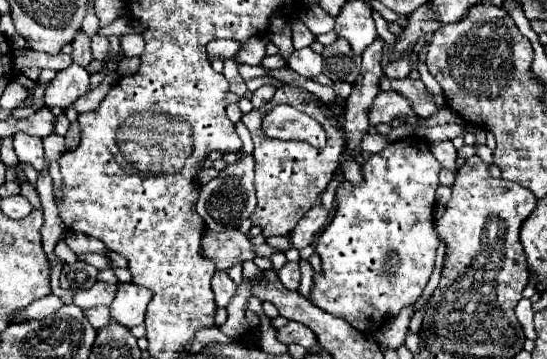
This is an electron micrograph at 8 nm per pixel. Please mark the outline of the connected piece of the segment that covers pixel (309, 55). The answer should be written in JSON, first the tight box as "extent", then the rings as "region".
{"extent":[289,47,323,79],"region":[[[305,47],[305,49],[299,49],[299,51],[291,53],[289,67],[293,71],[297,71],[299,75],[313,79],[323,71],[323,59],[321,59],[321,55],[317,55],[309,47]]]}

